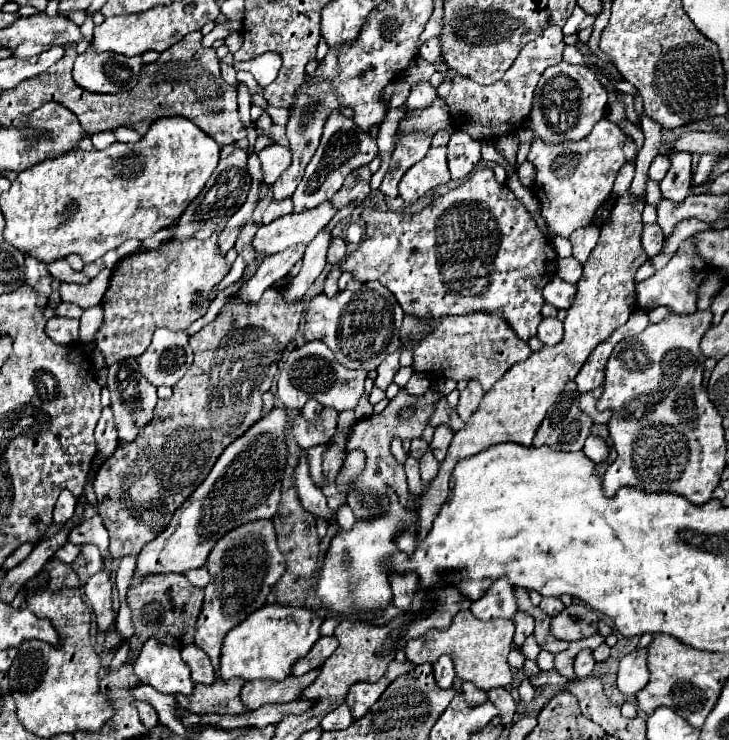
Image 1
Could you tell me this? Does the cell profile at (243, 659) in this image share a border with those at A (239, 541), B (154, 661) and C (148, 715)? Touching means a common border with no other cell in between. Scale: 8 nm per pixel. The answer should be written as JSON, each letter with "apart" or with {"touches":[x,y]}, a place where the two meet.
{"A":{"touches":[232,629]},"B":"apart","C":"apart"}

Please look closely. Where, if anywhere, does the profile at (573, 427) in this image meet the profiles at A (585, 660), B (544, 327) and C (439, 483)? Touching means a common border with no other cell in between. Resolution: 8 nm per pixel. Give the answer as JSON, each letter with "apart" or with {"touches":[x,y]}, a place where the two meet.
{"A":"apart","B":"apart","C":{"touches":[548,409]}}

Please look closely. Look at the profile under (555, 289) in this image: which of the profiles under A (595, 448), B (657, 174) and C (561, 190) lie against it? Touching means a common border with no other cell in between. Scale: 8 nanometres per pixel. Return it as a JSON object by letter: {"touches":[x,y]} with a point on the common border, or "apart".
{"A":"apart","B":"apart","C":"apart"}

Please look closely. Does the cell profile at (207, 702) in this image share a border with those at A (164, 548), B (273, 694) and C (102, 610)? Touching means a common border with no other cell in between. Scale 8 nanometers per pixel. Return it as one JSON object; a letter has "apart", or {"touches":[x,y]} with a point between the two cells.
{"A":"apart","B":{"touches":[240,697]},"C":"apart"}

